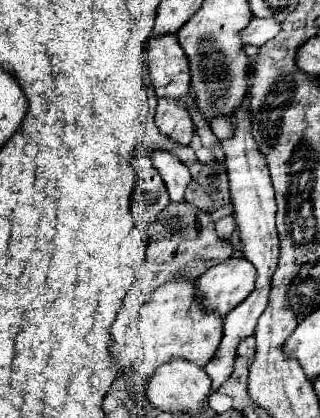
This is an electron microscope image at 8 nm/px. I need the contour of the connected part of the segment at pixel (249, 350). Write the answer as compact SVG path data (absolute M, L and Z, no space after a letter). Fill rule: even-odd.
M249 336L249 338L241 340L239 346L237 346L237 354L245 356L245 358L251 358L255 354L255 336Z

